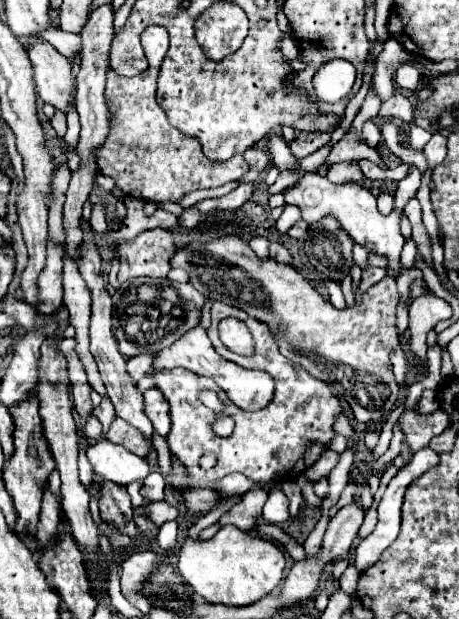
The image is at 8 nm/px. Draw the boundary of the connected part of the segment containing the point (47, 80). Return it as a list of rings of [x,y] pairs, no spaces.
[[[42,40],[30,42],[28,58],[32,62],[34,84],[40,100],[68,112],[68,106],[74,102],[72,92],[76,90],[76,84],[70,78],[70,62],[64,60],[52,44],[44,44]]]

